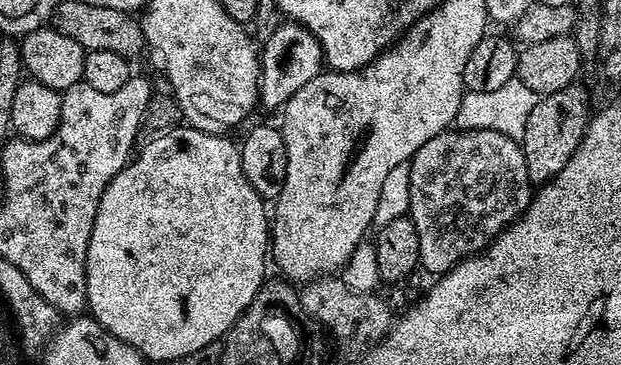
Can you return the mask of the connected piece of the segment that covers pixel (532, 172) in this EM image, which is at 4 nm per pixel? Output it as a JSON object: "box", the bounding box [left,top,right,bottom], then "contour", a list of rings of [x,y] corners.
{"box":[520,82,592,186],"contour":[[[575,82],[556,94],[541,97],[536,106],[532,106],[532,114],[528,114],[528,123],[524,125],[520,143],[531,185],[541,186],[556,178],[556,174],[560,174],[560,170],[568,166],[572,154],[576,154],[580,142],[586,136],[592,107],[590,108],[589,94],[580,85],[581,83]]]}

